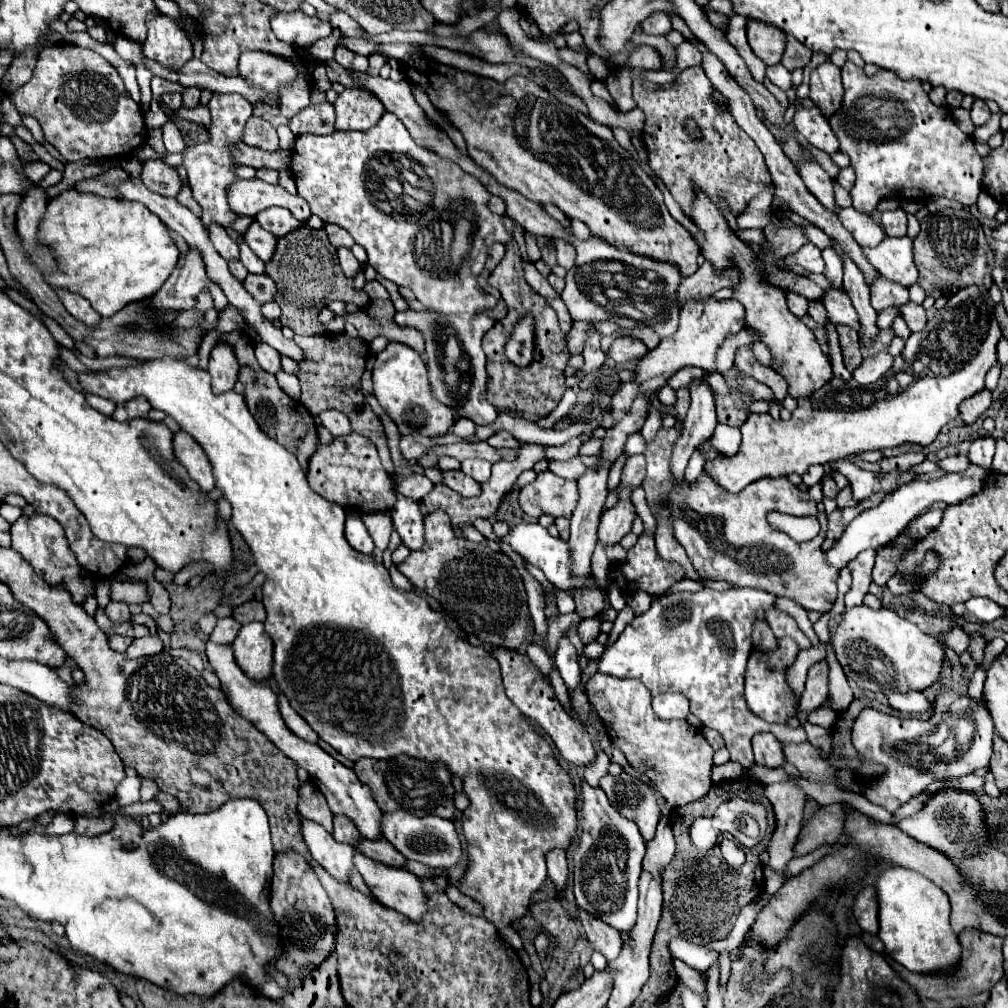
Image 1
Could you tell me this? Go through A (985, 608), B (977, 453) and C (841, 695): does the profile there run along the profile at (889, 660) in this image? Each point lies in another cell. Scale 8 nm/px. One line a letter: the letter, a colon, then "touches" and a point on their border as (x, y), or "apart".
A: apart
B: apart
C: touches (841, 666)

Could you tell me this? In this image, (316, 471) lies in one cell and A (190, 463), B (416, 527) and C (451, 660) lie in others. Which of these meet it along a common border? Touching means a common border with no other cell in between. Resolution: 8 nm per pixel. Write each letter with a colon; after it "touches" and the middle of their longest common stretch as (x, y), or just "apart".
A: apart
B: touches (395, 503)
C: touches (322, 495)

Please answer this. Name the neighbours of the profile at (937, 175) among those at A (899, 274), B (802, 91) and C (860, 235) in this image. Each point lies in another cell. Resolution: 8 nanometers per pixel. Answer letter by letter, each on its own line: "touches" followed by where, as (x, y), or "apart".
A: apart
B: touches (834, 134)
C: touches (859, 211)

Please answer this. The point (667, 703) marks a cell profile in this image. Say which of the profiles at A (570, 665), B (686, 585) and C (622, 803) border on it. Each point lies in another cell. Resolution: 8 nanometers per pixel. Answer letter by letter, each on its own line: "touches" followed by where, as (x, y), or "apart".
A: apart
B: apart
C: apart

